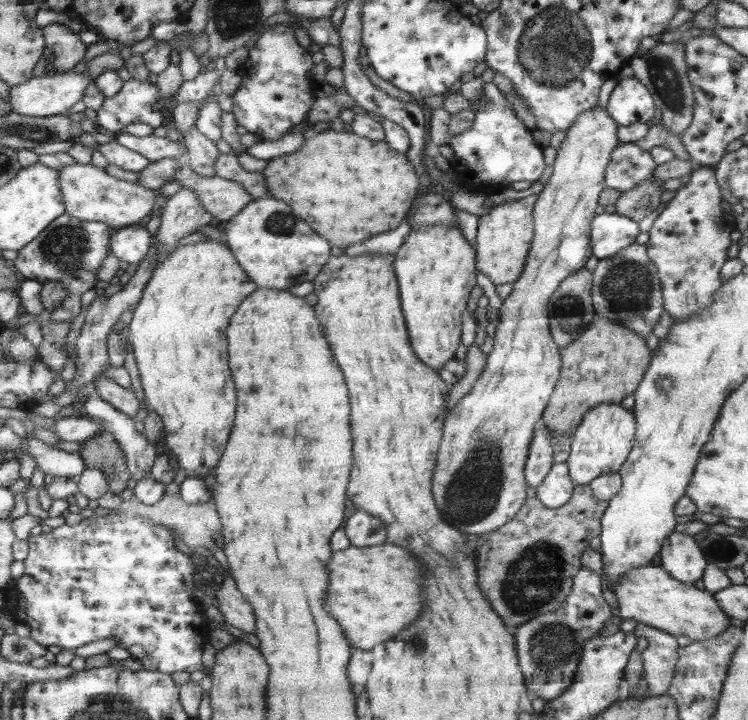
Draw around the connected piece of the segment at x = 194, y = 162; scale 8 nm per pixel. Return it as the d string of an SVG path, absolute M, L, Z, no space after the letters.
M195 125L187 130L184 136L186 165L202 176L214 176L215 162L220 154L216 142L204 137L204 134L201 134Z

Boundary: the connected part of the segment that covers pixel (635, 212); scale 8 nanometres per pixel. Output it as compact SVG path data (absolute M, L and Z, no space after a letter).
M654 175L636 187L621 192L616 204L616 213L641 221L660 206L660 196L664 192L664 181L655 180Z

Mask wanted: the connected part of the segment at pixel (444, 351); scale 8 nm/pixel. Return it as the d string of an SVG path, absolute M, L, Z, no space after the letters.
M433 225L412 231L404 239L398 252L394 256L394 270L399 283L399 292L402 296L404 316L407 316L408 332L412 348L416 348L416 356L433 372L440 373L454 358L460 346L460 320L470 298L470 290L476 286L474 276L474 250L470 242L462 236L462 230L448 228L447 225Z

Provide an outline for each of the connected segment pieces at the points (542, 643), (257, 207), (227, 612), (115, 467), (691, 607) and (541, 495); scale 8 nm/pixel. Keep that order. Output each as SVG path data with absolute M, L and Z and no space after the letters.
M582 569L575 576L571 595L559 610L534 617L516 628L516 652L520 652L520 668L524 668L531 700L555 700L571 688L585 645L600 637L600 630L612 618L610 606L602 598L602 582L598 576L598 573Z
M272 196L256 198L250 204L246 204L238 214L228 220L226 228L223 229L225 242L230 246L240 267L247 271L248 276L252 276L251 279L256 284L260 284L260 288L287 290L290 286L313 281L326 266L328 258L330 258L330 250L332 250L330 242L326 238L322 238L320 234L316 234L314 230L310 230L310 226L303 217L294 213L291 205Z
M226 572L223 574L224 583L216 591L216 608L220 611L226 624L231 624L246 633L255 633L254 614L250 604L238 592L233 578Z
M106 428L94 438L80 442L79 454L82 455L86 468L99 468L110 479L109 490L114 494L121 493L130 480L130 471L126 468L126 459L121 446Z
M648 564L643 568L628 570L613 586L618 601L616 610L622 620L633 618L638 623L658 628L674 637L685 635L694 642L711 640L730 626L730 617L723 614L712 593L686 585L672 577L662 566Z
M554 463L542 484L536 487L536 496L548 508L560 508L572 498L575 485L567 464Z

